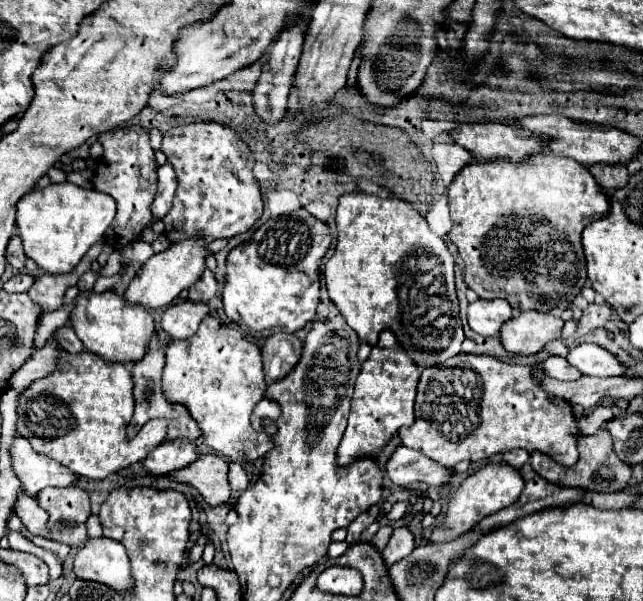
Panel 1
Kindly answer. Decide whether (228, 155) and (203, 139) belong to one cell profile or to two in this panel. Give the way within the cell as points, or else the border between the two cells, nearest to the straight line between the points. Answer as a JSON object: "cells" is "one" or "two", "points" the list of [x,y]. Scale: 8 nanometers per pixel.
{"cells":"one","points":[[218,143]]}

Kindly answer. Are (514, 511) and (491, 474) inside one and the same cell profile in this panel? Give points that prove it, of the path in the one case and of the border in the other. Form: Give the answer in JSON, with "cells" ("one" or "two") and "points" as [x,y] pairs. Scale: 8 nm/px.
{"cells":"two","points":[[474,529],[486,517],[492,516],[494,513],[500,512],[502,509],[518,502],[520,495],[523,493],[525,482]]}

